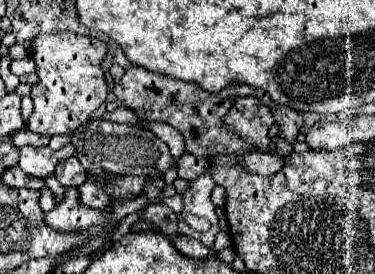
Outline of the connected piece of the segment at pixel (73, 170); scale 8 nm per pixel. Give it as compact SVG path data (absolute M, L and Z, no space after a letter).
M70 157L68 161L62 161L62 163L56 167L54 177L56 177L66 189L72 189L72 187L80 187L80 185L86 181L86 169L82 167L82 163L80 163L76 157Z

